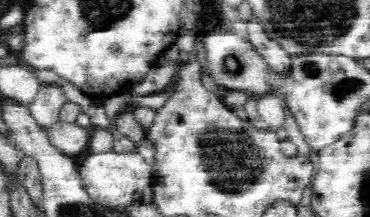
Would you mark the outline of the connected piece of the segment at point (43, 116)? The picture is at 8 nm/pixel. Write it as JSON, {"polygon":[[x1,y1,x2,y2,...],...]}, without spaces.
{"polygon":[[42,84,34,102,29,104,30,112,40,126,47,125,58,120,59,110,66,101,62,84]]}

